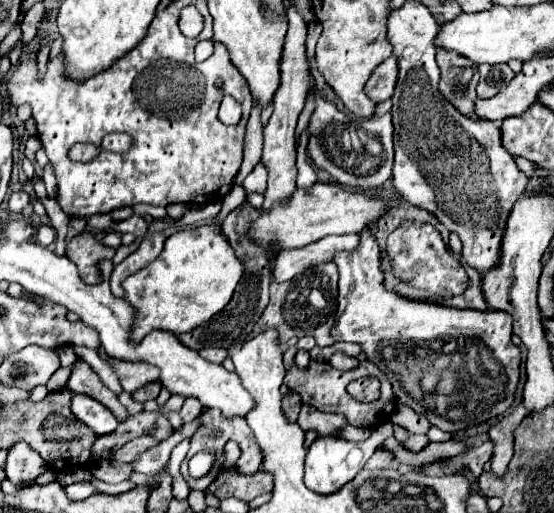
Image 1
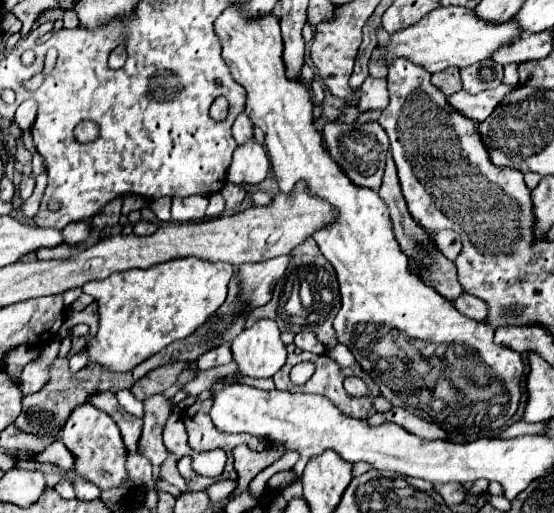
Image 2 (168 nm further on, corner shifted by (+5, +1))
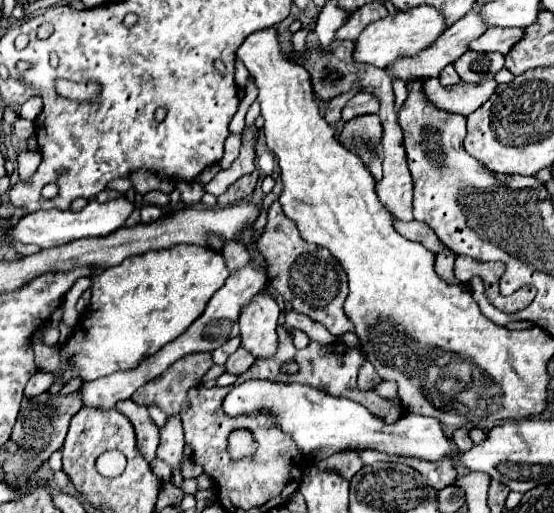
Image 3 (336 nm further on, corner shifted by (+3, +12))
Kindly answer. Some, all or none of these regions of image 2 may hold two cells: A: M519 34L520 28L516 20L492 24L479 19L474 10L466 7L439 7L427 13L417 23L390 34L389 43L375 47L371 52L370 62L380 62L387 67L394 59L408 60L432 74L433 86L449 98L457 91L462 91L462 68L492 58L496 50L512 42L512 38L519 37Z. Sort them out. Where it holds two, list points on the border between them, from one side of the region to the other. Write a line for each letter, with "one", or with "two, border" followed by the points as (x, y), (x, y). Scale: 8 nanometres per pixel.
A: two, border (459, 70), (452, 65), (447, 66), (443, 70), (435, 71), (432, 74)

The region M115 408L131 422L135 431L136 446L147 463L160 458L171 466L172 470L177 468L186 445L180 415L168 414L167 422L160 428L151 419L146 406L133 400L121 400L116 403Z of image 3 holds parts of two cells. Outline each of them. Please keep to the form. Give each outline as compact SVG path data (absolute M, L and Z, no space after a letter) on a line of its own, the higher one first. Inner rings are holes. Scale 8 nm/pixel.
M126 399L116 403L115 408L131 422L135 431L136 446L139 453L145 457L147 463L154 461L159 445L159 427L151 419L146 406Z
M168 414L166 421L162 428L159 427L156 458L160 458L174 470L179 465L186 443L180 415Z

